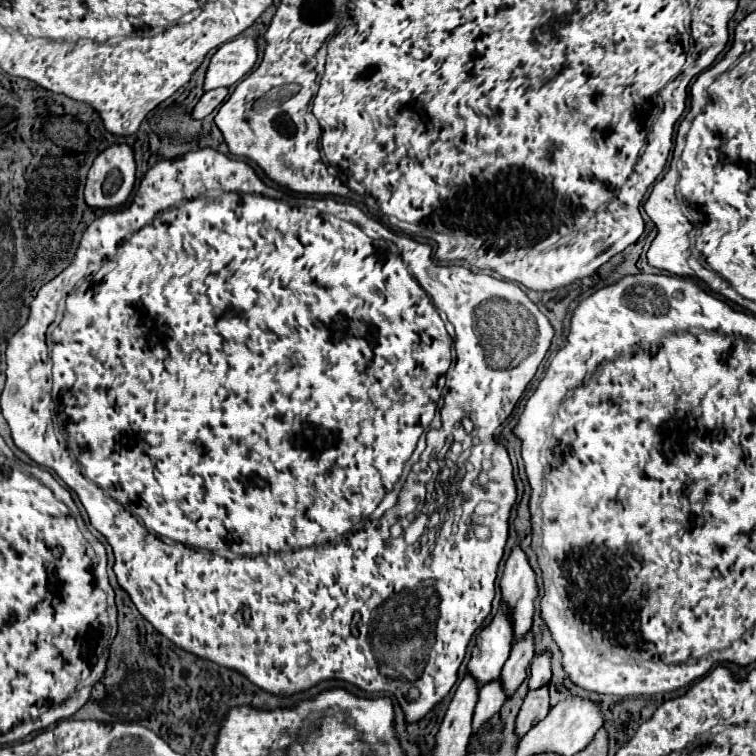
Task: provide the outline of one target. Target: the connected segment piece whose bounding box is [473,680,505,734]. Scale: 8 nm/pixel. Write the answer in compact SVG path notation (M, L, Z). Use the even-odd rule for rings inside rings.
M493 680L493 684L483 686L479 690L479 700L473 712L473 734L477 734L481 726L499 712L503 702L505 702L505 694L501 694L501 682Z

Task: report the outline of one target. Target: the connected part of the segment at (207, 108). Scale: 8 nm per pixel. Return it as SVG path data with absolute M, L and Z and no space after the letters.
M209 90L201 96L201 100L197 102L197 106L193 108L193 118L195 120L203 120L205 116L209 116L217 106L223 104L223 100L227 98L229 90Z

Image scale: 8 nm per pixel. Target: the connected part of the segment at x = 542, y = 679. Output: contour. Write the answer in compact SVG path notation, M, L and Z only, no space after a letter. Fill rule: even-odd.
M549 654L537 656L531 664L531 676L529 676L529 690L537 690L545 686L551 678L551 666L549 666Z

